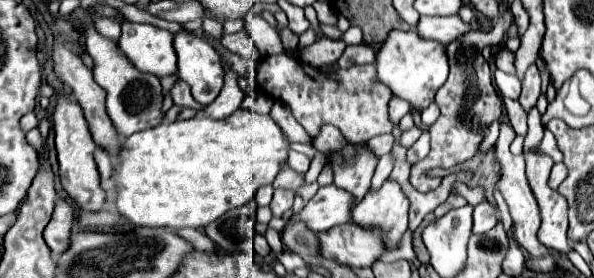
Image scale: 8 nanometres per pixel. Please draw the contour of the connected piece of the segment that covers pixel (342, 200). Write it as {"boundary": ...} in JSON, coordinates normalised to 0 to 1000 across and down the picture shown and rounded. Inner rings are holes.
{"boundary":[[[556,662],[539,676],[535,698],[488,791],[508,791],[522,827],[545,835],[556,827],[559,813],[589,799],[596,741],[599,712],[589,691]]]}

